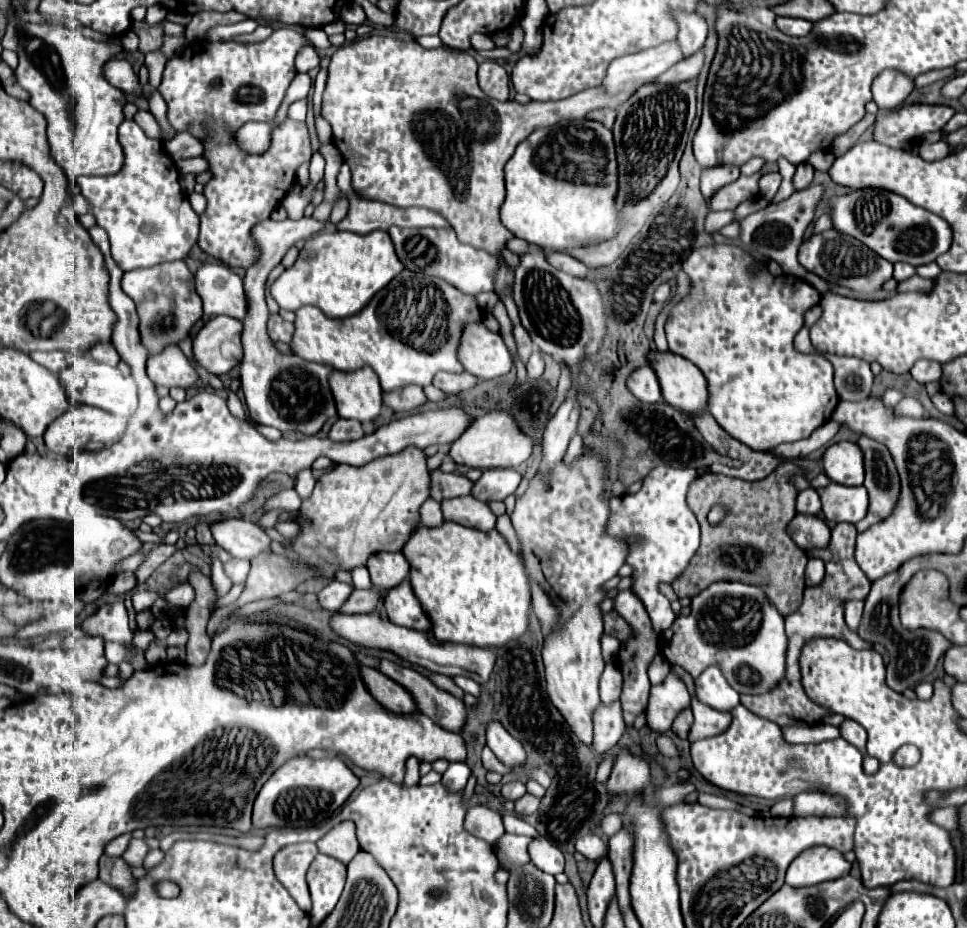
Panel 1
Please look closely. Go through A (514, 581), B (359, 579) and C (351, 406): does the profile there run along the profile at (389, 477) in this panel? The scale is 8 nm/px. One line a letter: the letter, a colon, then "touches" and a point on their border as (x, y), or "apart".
A: touches (410, 537)
B: touches (357, 566)
C: apart

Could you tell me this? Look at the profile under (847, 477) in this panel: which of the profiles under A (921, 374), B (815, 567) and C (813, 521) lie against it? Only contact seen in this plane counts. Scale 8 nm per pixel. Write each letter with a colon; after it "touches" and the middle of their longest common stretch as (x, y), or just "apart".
A: apart
B: apart
C: apart

